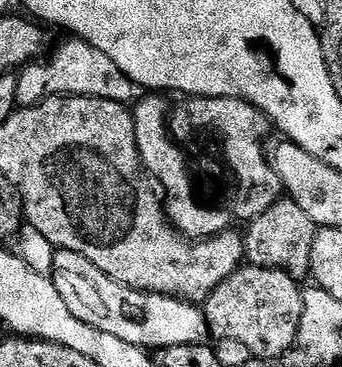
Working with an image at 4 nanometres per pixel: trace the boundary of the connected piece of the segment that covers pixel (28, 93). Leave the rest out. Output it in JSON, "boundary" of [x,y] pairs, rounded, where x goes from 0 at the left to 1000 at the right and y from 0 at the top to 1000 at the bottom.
{"boundary":[[[193,104],[193,112],[152,142],[143,144],[146,163],[91,169],[50,199],[47,267],[56,286],[114,283],[155,262],[266,262],[371,289],[395,281],[395,229],[368,210],[363,191],[351,191],[351,180],[339,180],[339,169],[327,169],[327,158],[316,158],[316,147],[225,104]]]}

